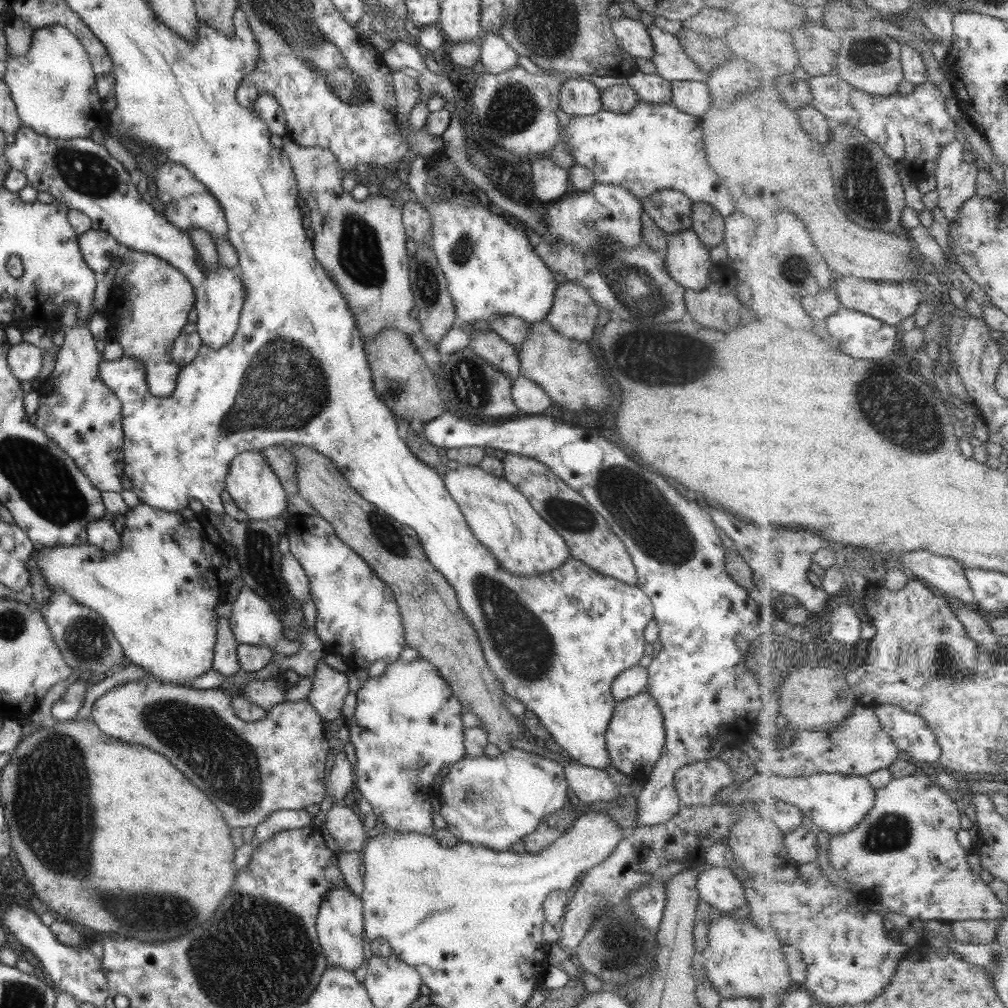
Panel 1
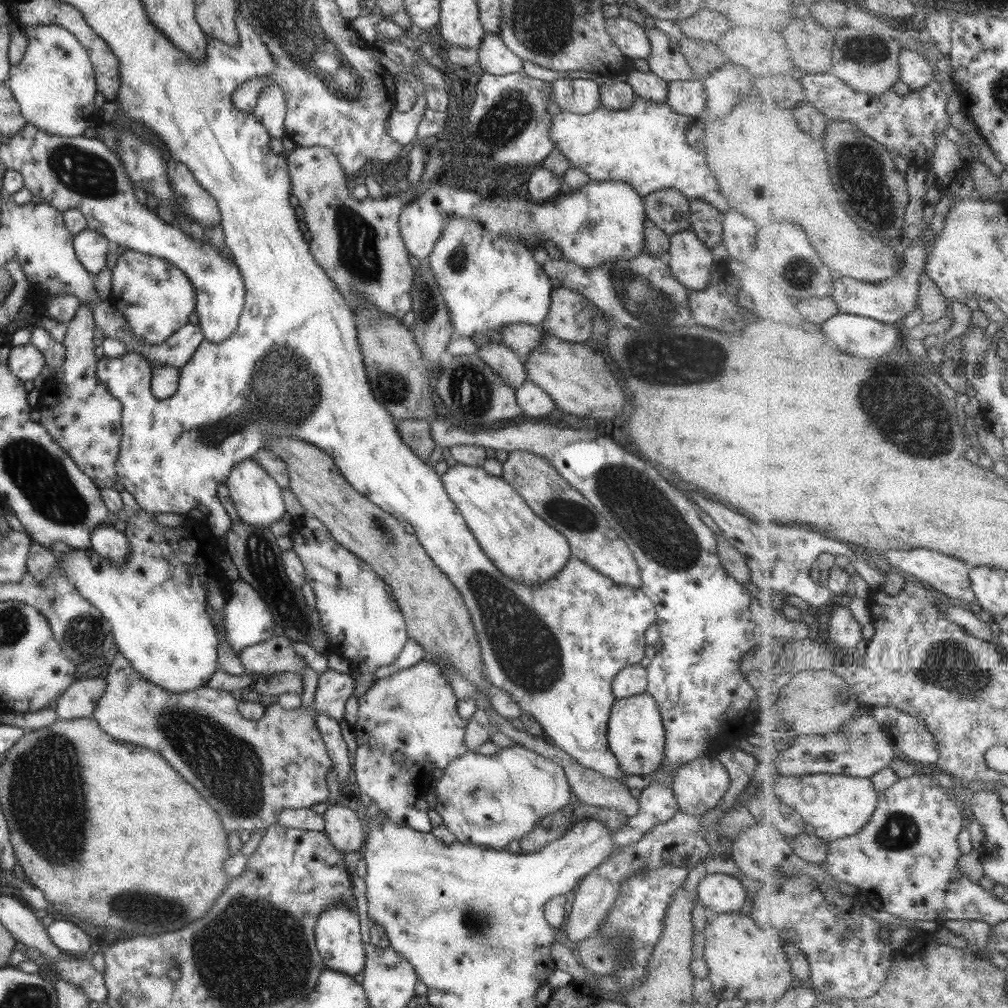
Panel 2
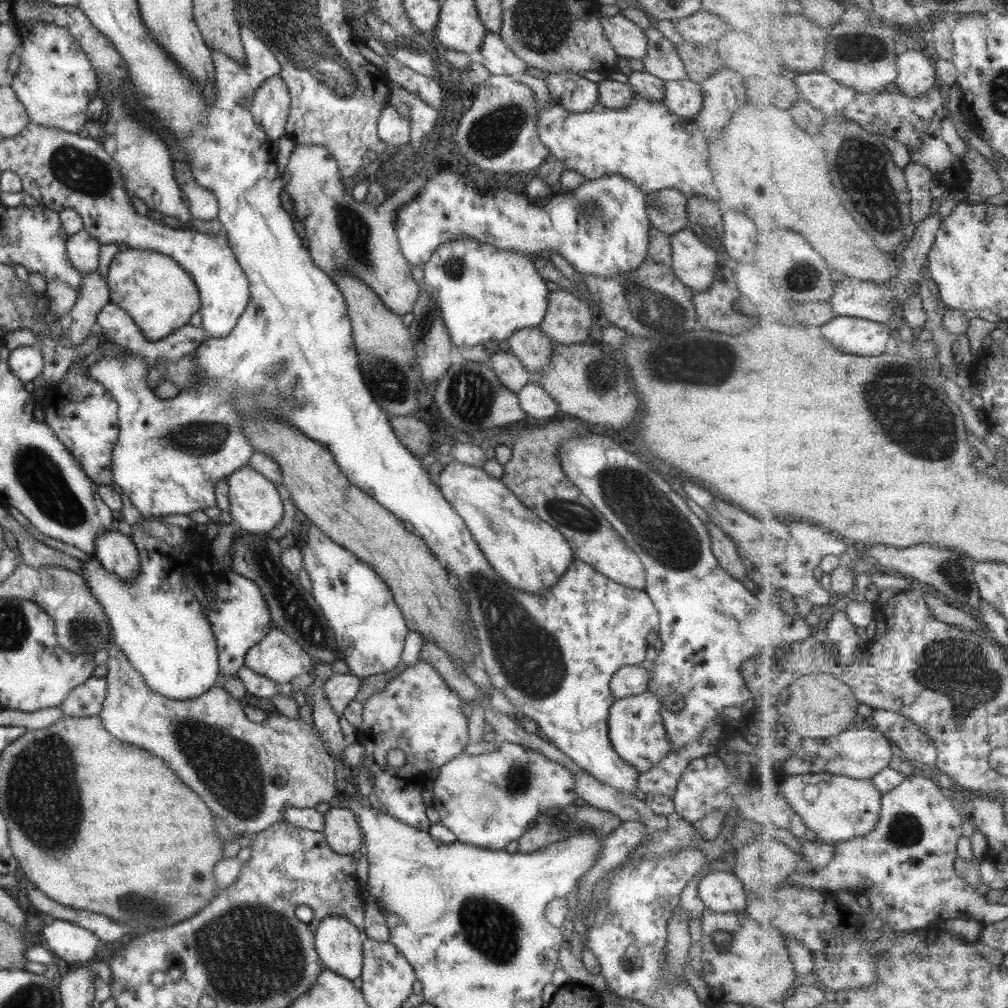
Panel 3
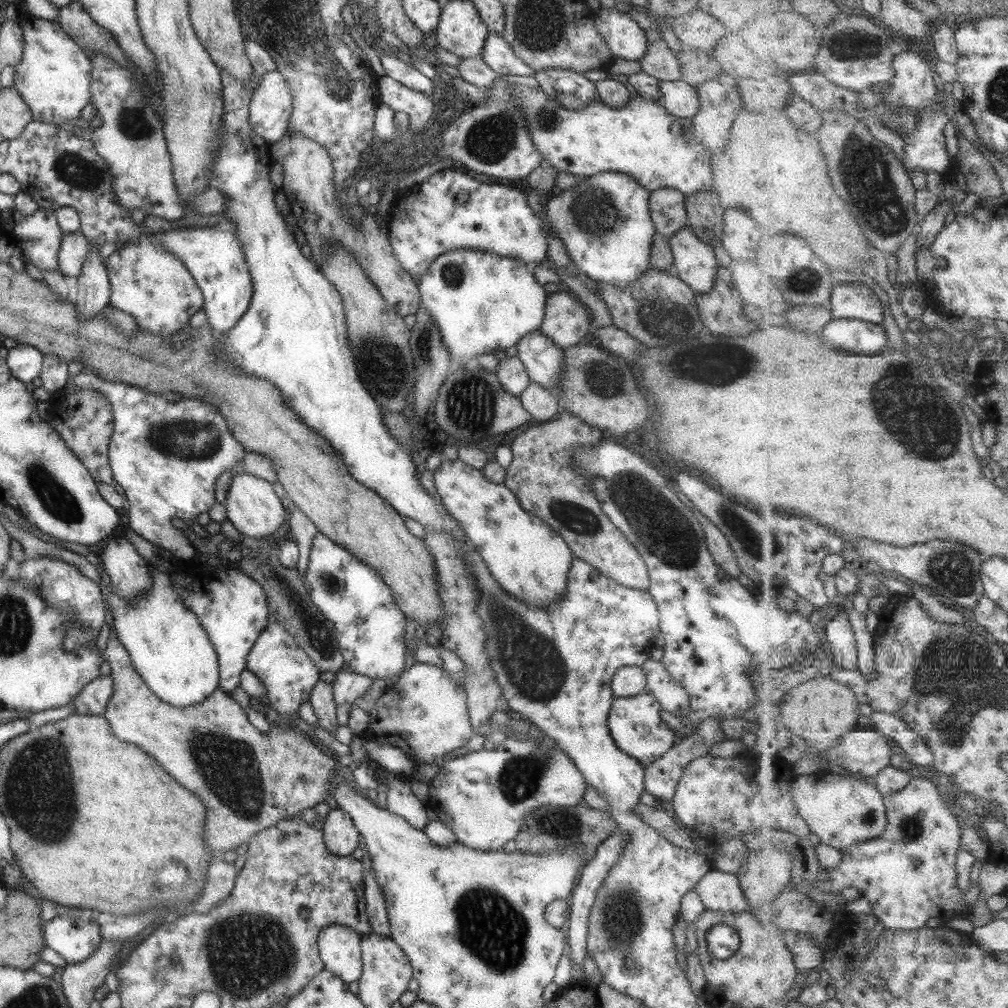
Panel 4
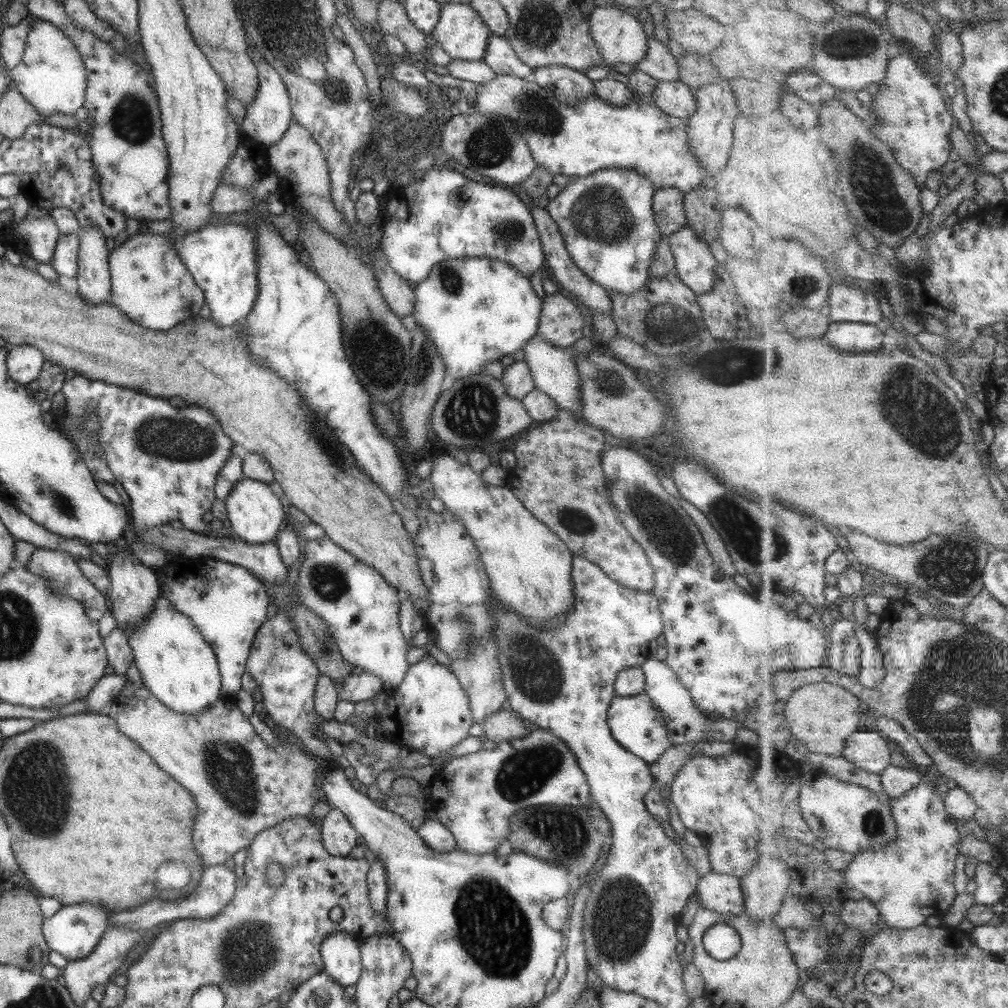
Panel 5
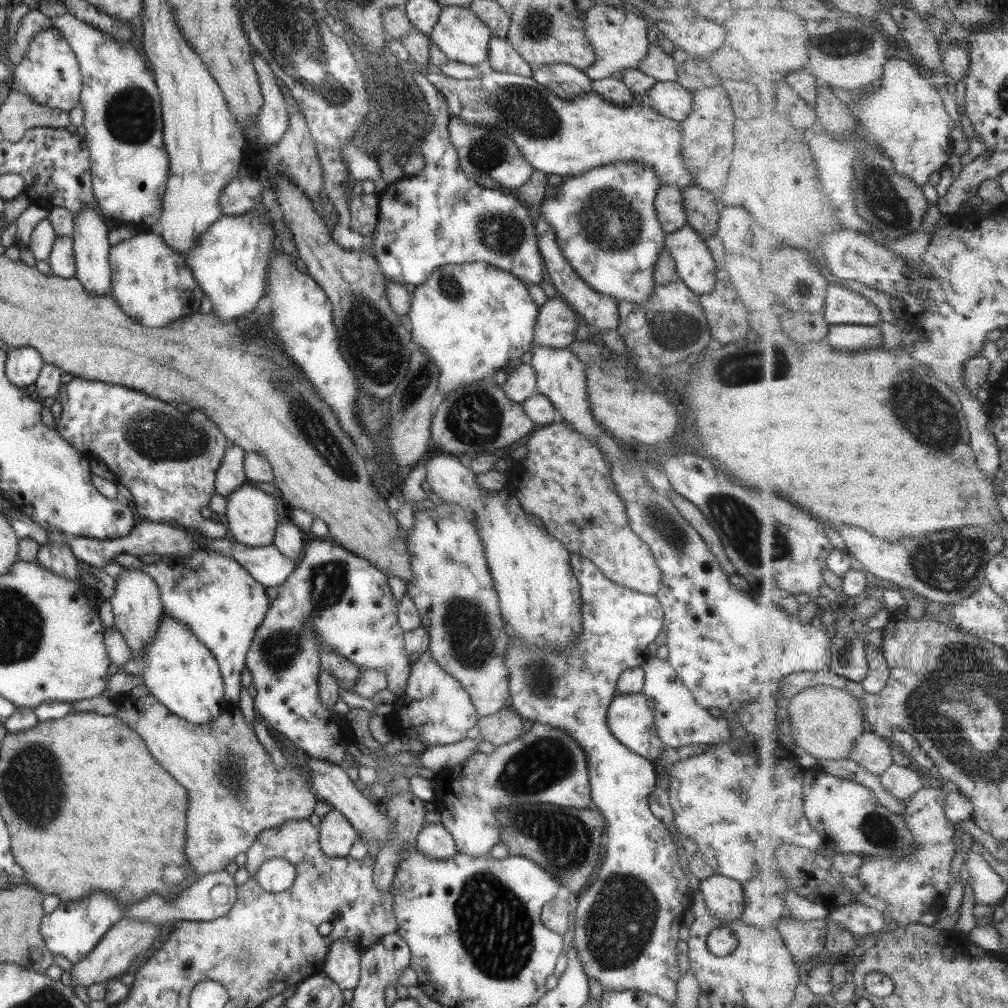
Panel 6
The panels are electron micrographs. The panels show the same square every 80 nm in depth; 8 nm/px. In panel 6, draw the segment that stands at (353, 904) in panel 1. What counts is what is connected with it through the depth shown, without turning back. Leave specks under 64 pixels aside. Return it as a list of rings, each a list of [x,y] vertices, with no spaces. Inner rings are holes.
[[[348,940],[330,942],[320,973],[326,975],[340,991],[353,990],[360,978],[360,952]]]

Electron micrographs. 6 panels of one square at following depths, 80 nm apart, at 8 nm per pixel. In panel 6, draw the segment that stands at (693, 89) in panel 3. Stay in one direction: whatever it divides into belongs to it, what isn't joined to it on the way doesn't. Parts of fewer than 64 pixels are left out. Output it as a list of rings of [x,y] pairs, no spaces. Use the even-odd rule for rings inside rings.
[[[656,81],[646,94],[649,106],[661,116],[681,122],[691,112],[692,93],[676,81]]]

